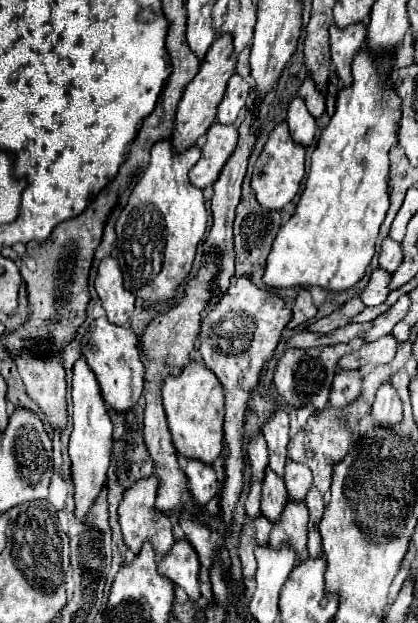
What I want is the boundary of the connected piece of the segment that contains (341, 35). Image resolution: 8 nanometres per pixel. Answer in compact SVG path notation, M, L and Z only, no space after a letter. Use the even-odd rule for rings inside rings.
M362 22L346 26L346 28L338 28L336 24L330 26L332 62L344 86L352 84L352 74L350 74L352 58L364 46L364 42L366 42L366 26Z

